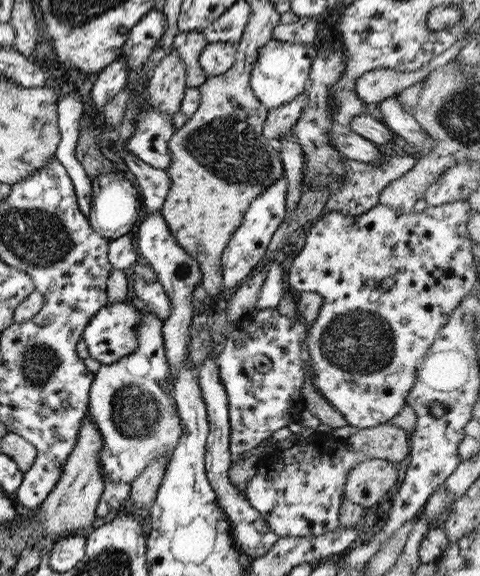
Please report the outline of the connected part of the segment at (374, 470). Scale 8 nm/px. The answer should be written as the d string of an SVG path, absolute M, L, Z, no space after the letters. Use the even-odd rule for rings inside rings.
M365 458L348 472L342 498L366 509L374 508L392 495L397 483L397 469L393 463Z

